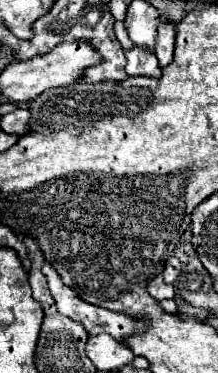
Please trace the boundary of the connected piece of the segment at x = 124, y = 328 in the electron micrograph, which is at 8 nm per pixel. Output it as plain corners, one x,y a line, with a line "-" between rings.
48,262
42,266
42,274
48,280
48,288
52,292
52,298
56,300
58,312
80,322
90,336
106,332
106,334
114,336
116,340
122,340
126,336
140,334
148,328
148,322
144,318
134,320
126,314
98,308
98,306
92,306
92,304
80,300
78,296
74,296
74,292
68,286
62,284
58,272

